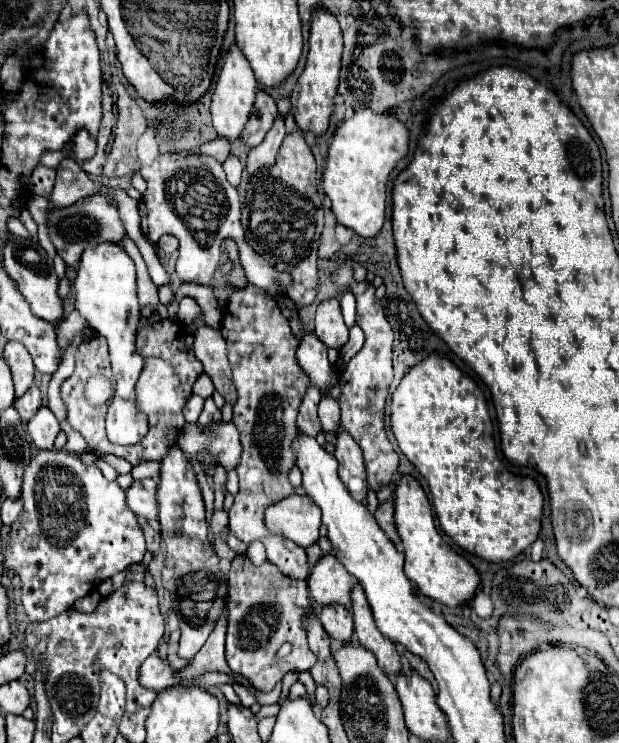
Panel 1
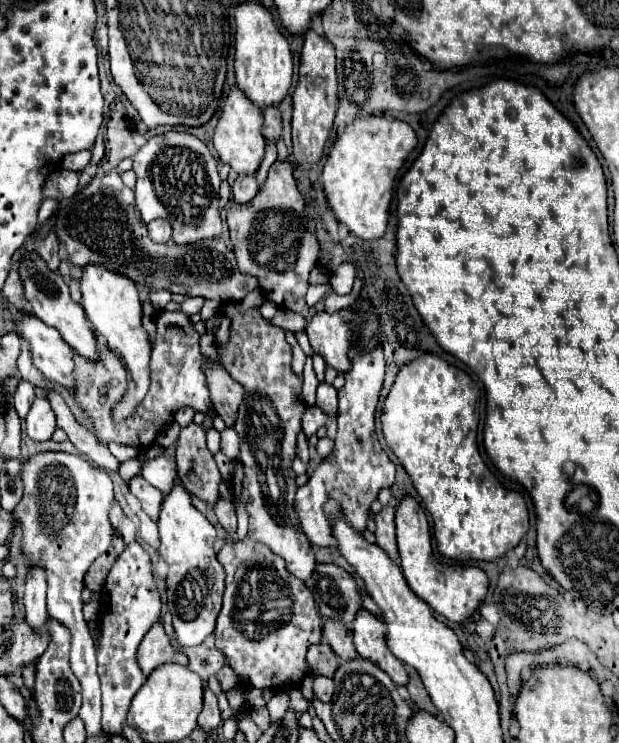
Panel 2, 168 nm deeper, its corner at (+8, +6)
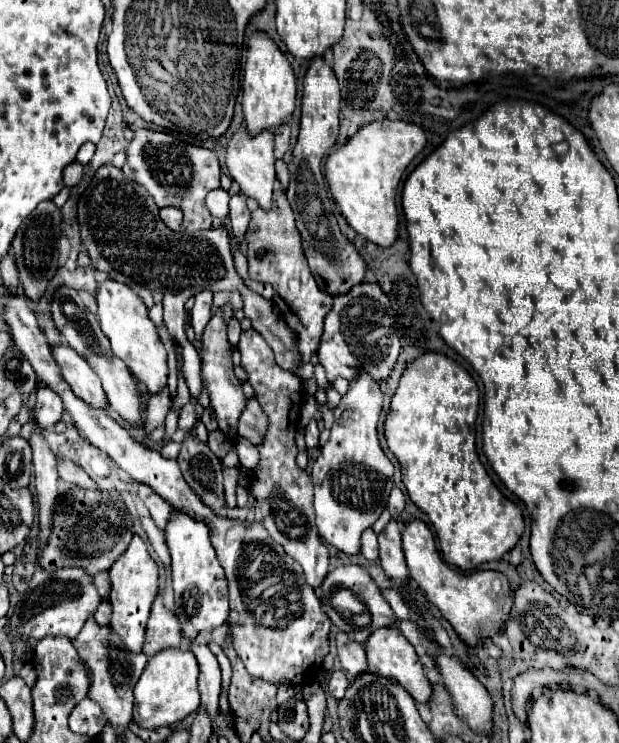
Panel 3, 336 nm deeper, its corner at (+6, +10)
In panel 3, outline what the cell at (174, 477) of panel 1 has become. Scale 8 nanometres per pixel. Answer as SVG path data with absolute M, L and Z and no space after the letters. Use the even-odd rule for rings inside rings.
M173 508L171 518L165 526L165 540L167 540L171 560L173 560L175 610L179 618L185 622L191 622L199 632L215 630L217 626L225 624L229 616L227 578L215 554L215 548L211 546L207 524Z

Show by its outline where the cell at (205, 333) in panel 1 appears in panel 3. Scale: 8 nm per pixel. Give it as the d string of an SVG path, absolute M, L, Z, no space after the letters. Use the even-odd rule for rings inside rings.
M247 400L245 410L241 412L241 418L237 422L237 434L247 438L253 444L259 444L261 436L265 434L265 418L263 418L263 410L259 406L257 400Z

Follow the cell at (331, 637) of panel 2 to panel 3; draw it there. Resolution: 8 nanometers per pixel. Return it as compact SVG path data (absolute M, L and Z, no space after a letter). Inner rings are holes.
M339 632L335 642L337 642L337 652L339 652L339 662L341 662L343 670L349 674L349 678L355 678L357 674L367 670L365 650L359 642L351 640L349 634L345 634L345 632Z

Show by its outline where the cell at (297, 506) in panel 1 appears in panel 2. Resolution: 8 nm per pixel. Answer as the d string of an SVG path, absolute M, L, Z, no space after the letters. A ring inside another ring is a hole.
M351 348L351 370L345 374L345 386L339 390L335 448L327 458L321 460L321 464L309 476L307 486L299 488L295 496L295 510L299 514L301 528L315 546L337 548L331 530L331 520L323 510L323 504L327 500L335 498L347 522L351 522L355 530L363 532L367 528L371 502L377 500L381 488L389 488L395 480L395 464L383 452L375 434L375 408L383 386L383 376L385 376L383 348L377 348L371 354L361 354L355 348Z

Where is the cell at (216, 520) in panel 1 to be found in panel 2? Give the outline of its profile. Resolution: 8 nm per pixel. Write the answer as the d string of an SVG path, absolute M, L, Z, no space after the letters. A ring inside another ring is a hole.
M219 499L215 504L215 516L219 518L221 526L227 530L227 534L233 538L237 532L237 516L235 516L235 508L231 500Z

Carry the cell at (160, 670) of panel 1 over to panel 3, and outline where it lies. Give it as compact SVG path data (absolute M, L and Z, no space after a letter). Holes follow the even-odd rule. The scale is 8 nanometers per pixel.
M157 596L157 602L153 602L153 610L147 622L143 654L151 658L165 648L179 648L179 646L181 646L181 624L177 616L163 606L161 596Z

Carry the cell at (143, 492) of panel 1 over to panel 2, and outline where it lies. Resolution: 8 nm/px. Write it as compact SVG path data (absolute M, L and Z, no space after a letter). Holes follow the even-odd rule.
M135 476L129 480L129 490L131 494L141 502L141 508L145 514L151 516L151 520L157 522L159 518L159 510L161 510L161 502L163 502L163 494L153 488L143 476Z

